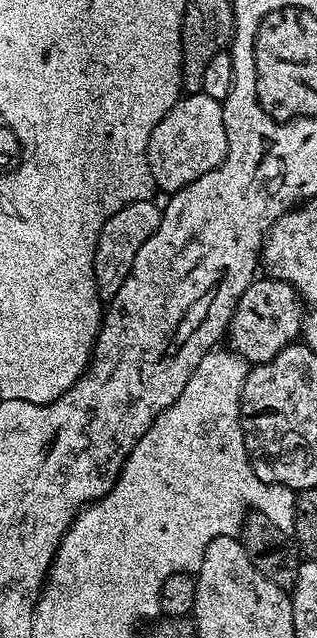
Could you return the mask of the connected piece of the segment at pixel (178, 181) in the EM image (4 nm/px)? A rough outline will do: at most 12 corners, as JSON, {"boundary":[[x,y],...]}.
{"boundary":[[186,94],[157,123],[147,158],[171,194],[224,161],[222,102]]}

